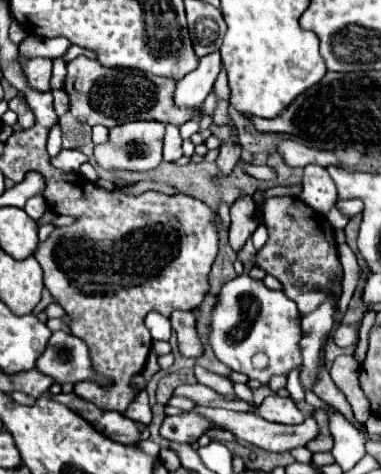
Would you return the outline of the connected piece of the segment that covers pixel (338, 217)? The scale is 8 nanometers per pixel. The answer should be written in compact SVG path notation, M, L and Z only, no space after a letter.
M334 206L334 208L326 214L326 220L330 220L330 222L334 224L334 228L344 228L344 226L348 224L348 220L350 220L350 218L348 218L348 216L344 216L344 214Z

